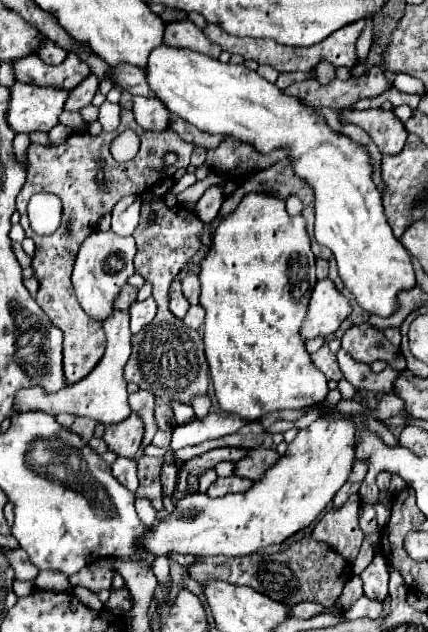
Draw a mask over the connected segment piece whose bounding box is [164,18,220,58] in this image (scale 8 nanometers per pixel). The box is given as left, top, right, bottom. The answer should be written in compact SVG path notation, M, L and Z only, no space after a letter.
M188 18L166 24L164 44L170 44L176 48L190 48L190 50L202 52L212 58L218 58L218 54L220 54L218 46L210 44L208 38L202 34L202 30L194 22L190 22Z

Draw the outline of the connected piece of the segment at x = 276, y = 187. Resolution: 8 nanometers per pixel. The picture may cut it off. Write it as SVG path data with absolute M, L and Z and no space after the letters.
M282 160L282 162L276 162L274 166L266 168L266 170L260 170L258 174L254 174L250 180L246 180L232 196L228 196L220 208L220 216L212 222L212 230L216 230L218 222L230 214L236 204L242 200L244 194L248 192L268 192L272 196L278 196L278 198L288 198L290 194L298 196L302 202L304 202L304 218L308 222L308 232L310 232L310 238L312 236L312 226L314 226L314 192L312 188L302 182L300 184L300 178L296 178L296 174L292 176L292 164L290 160Z

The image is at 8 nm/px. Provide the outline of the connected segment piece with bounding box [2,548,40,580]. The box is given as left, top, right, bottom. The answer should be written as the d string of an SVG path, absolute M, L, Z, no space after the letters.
M2 548L2 552L6 554L10 566L14 568L14 572L16 572L16 580L34 580L34 578L38 576L40 570L30 562L26 550L22 550L22 548L16 548L16 550L4 550L4 548Z

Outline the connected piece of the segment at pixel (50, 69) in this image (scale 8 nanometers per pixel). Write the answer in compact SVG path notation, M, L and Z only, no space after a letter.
M70 52L66 60L58 66L48 66L40 60L40 56L34 56L34 58L22 58L18 62L12 62L12 68L14 68L16 82L54 86L60 90L72 90L86 78L86 74L90 74L88 64L82 62L74 52Z

